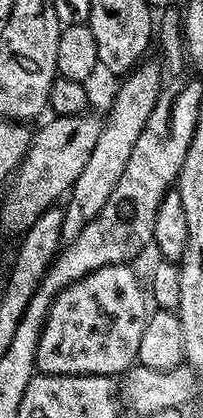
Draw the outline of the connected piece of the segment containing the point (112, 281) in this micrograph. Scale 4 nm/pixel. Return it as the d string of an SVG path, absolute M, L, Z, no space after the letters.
M128 264L103 266L90 272L85 278L72 282L57 294L48 307L48 319L38 344L36 368L41 374L101 374L120 376L138 359L138 344L142 344L142 332L148 323L150 298L146 286Z

